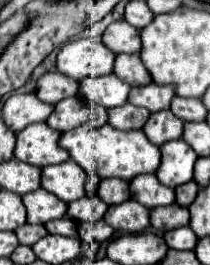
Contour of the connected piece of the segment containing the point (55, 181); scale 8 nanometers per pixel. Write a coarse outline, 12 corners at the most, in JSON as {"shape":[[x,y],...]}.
{"shape":[[72,159],[42,169],[42,187],[64,203],[86,195]]}

